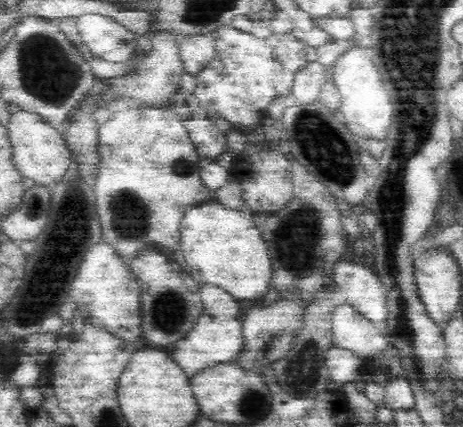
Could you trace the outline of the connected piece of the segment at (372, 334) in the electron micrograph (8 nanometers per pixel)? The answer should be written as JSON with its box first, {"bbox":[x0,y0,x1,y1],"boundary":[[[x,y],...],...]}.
{"bbox":[331,304,390,354],"boundary":[[[352,304],[336,306],[331,322],[336,347],[372,354],[390,345],[380,324],[368,320]]]}

